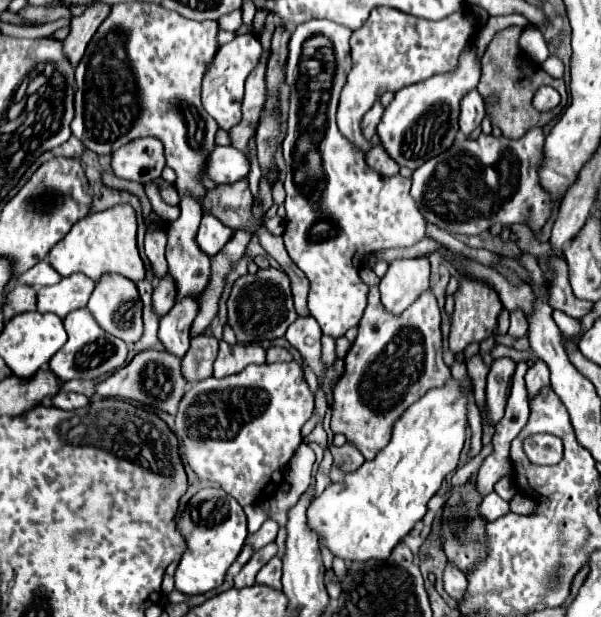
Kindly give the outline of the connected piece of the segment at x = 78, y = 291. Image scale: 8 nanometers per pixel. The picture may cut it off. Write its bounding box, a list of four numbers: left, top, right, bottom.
[37,274,95,318]

